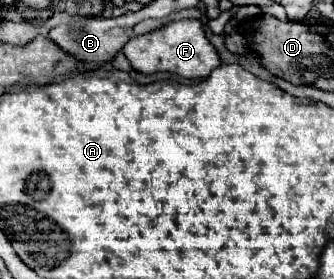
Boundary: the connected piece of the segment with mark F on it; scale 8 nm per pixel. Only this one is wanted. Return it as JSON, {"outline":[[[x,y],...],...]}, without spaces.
{"outline":[[[197,19],[177,21],[149,35],[131,37],[123,47],[123,53],[129,59],[131,67],[143,75],[167,71],[167,73],[177,73],[185,79],[199,79],[199,77],[207,77],[215,67],[221,65],[215,47],[203,35],[203,27]]]}

